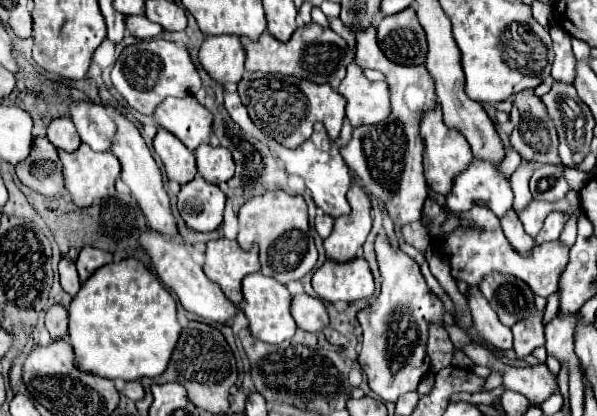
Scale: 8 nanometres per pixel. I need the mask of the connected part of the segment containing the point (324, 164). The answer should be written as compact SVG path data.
M321 122L315 124L311 138L307 138L303 144L297 148L285 148L279 146L279 158L285 162L285 170L289 174L299 174L305 180L305 186L311 190L315 204L329 216L339 218L341 214L349 214L349 202L345 198L349 186L351 186L351 176L349 168L345 166L337 144L327 136L327 130Z

